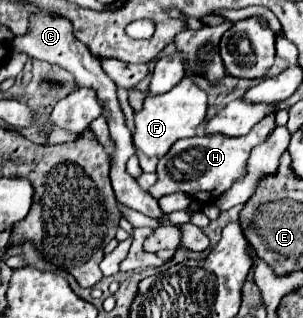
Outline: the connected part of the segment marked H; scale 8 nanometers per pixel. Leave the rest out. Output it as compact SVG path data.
M268 114L262 122L258 122L246 136L230 138L230 136L192 136L188 140L178 140L170 152L160 158L158 162L158 182L148 190L154 198L172 194L172 192L186 192L194 200L210 202L224 194L240 176L244 176L244 168L250 156L250 150L256 144L262 144L272 130L276 128L274 114Z

